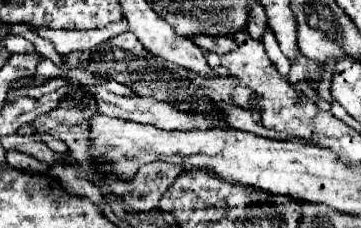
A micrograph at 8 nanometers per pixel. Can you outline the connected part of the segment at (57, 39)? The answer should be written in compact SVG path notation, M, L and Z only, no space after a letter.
M125 18L109 27L103 29L89 29L89 31L57 31L57 29L49 29L49 27L37 27L39 37L47 39L53 43L53 47L57 49L57 53L61 55L69 55L73 51L81 51L81 49L93 49L95 45L123 33L129 29L128 22Z

